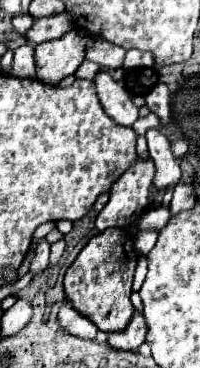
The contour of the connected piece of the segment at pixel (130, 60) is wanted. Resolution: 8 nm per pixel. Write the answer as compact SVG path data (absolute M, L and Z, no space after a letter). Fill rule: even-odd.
M138 49L126 51L124 63L122 63L124 69L138 69L138 67L152 67L152 65L154 65L152 55L148 51L138 51Z

